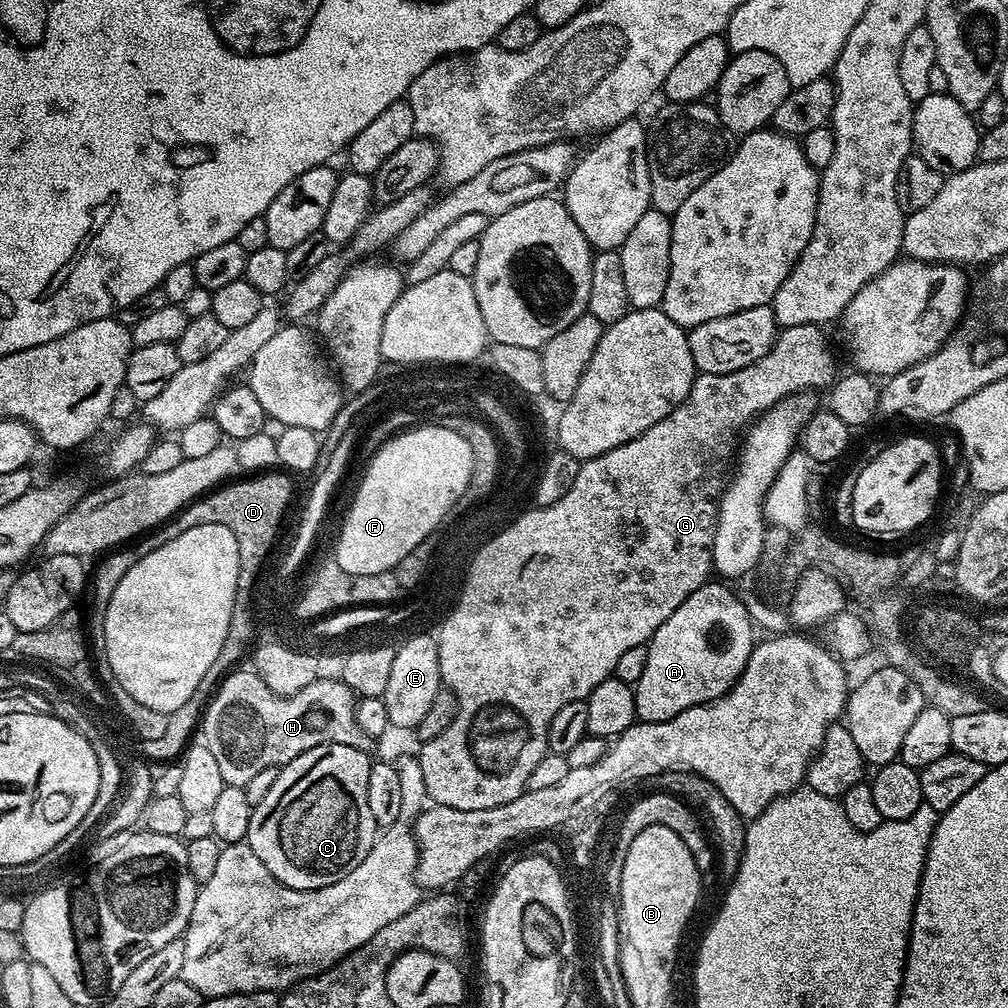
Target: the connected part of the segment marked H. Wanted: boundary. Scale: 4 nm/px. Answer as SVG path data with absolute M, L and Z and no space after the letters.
M233 670L220 681L202 713L198 736L206 750L210 750L210 754L214 754L214 759L218 761L225 784L243 788L246 782L250 782L250 778L254 778L254 774L267 768L281 769L294 758L298 758L298 754L306 754L306 750L314 746L341 744L363 749L369 747L370 737L360 729L356 721L357 697L344 685L343 680L324 679L317 678L310 682L310 686L298 690L298 694L290 697L274 694L270 686L266 686L266 682L262 682L262 678L252 670Z

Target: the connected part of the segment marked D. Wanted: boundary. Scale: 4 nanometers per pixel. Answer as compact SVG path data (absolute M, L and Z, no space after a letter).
M268 470L263 474L249 475L247 478L249 480L240 480L237 484L228 482L223 486L217 486L211 492L204 493L200 499L192 501L187 508L177 512L171 520L155 529L156 540L149 540L148 537L144 536L135 542L129 542L101 555L98 560L100 565L97 566L96 573L93 576L91 573L92 613L89 616L87 613L86 620L90 625L90 648L93 653L96 652L95 673L107 691L107 699L112 704L116 703L117 710L132 723L137 741L142 738L162 736L162 732L166 728L166 712L152 712L146 706L142 706L142 702L130 698L130 694L126 694L126 690L122 690L122 686L110 670L108 659L103 651L104 619L106 618L106 610L110 606L110 598L114 594L118 582L122 582L126 570L130 570L130 566L134 566L134 562L142 562L142 558L146 558L146 554L150 554L150 550L158 550L158 546L171 542L173 539L172 528L186 528L188 530L188 524L226 526L226 530L230 530L234 534L238 546L242 546L242 548L238 548L238 552L242 552L242 558L262 558L262 554L270 554L273 551L272 543L275 542L276 535L280 532L280 523L284 520L284 511L288 508L288 499L292 496L293 477L280 470Z

